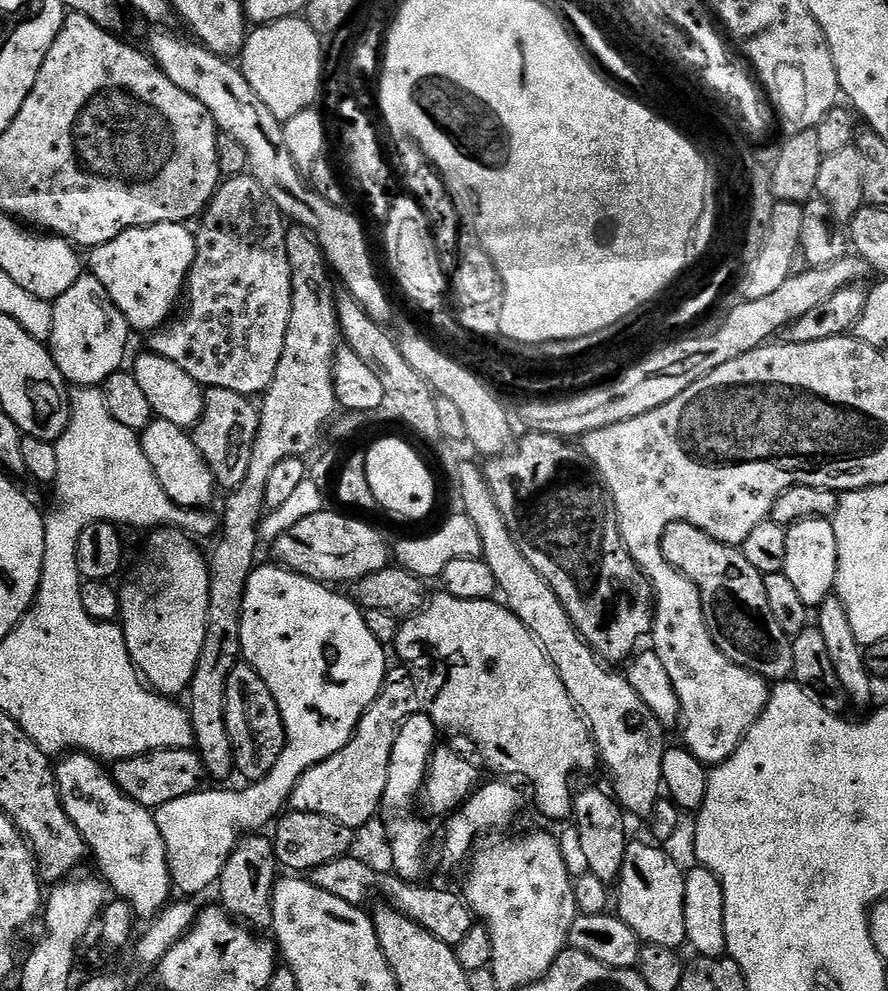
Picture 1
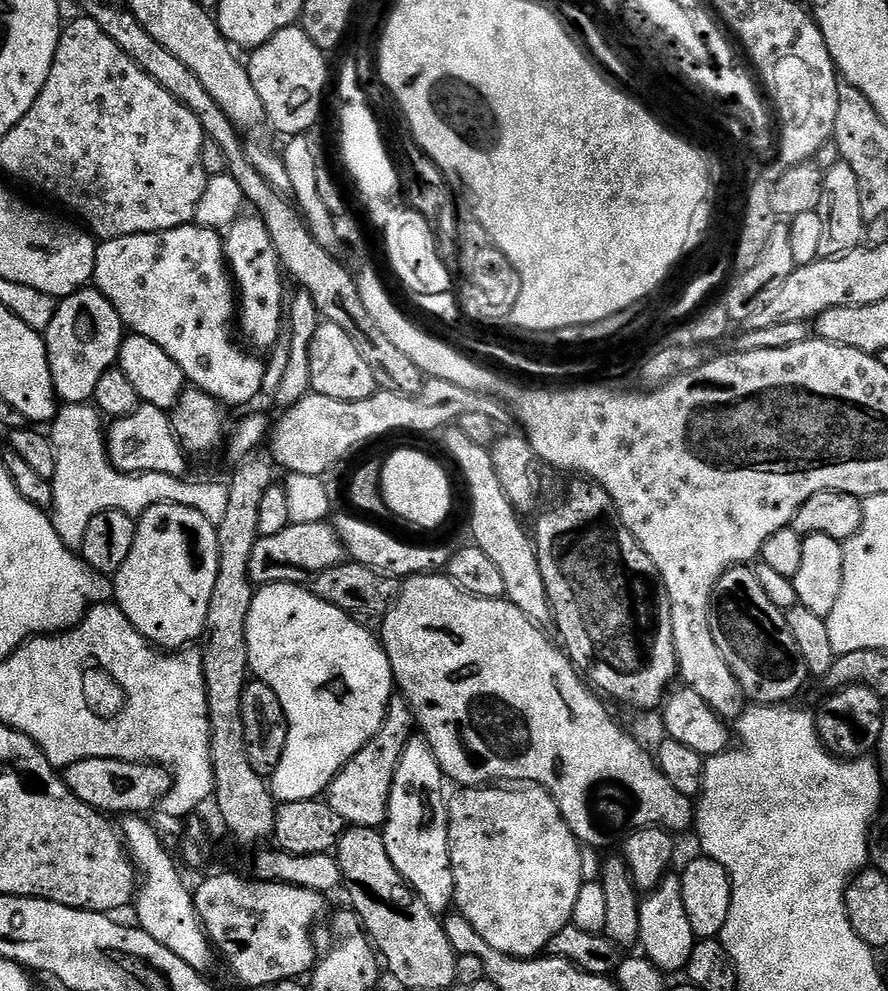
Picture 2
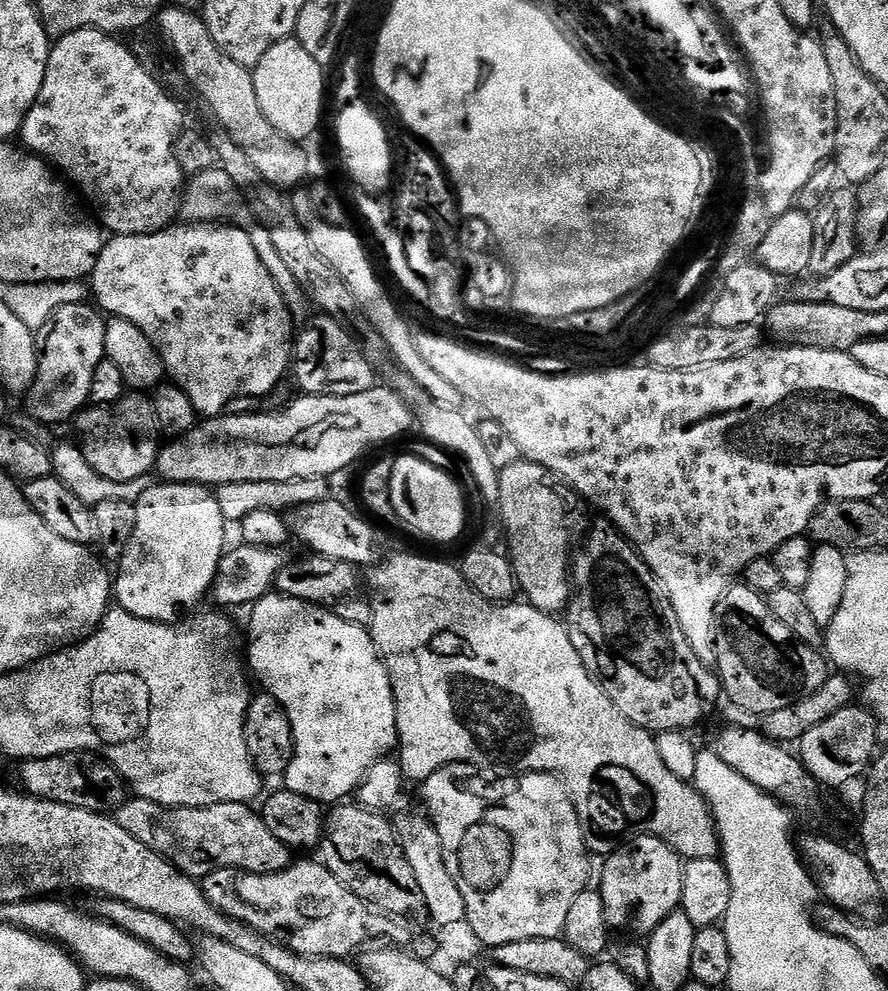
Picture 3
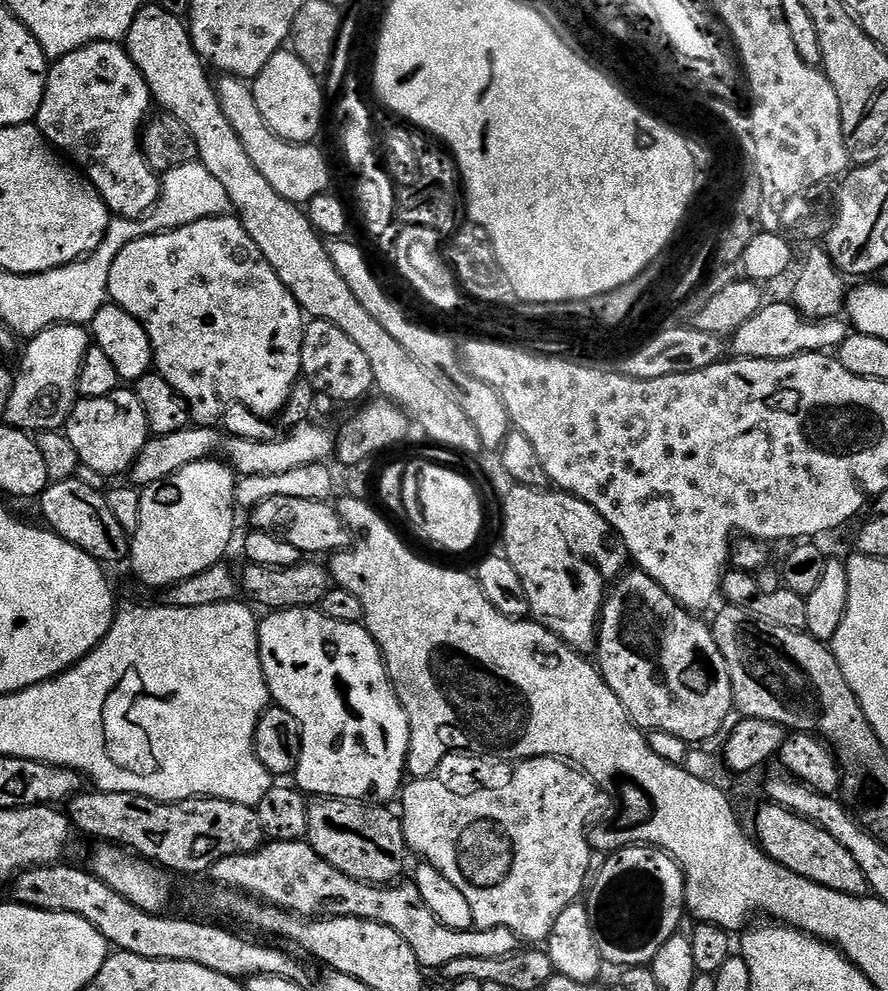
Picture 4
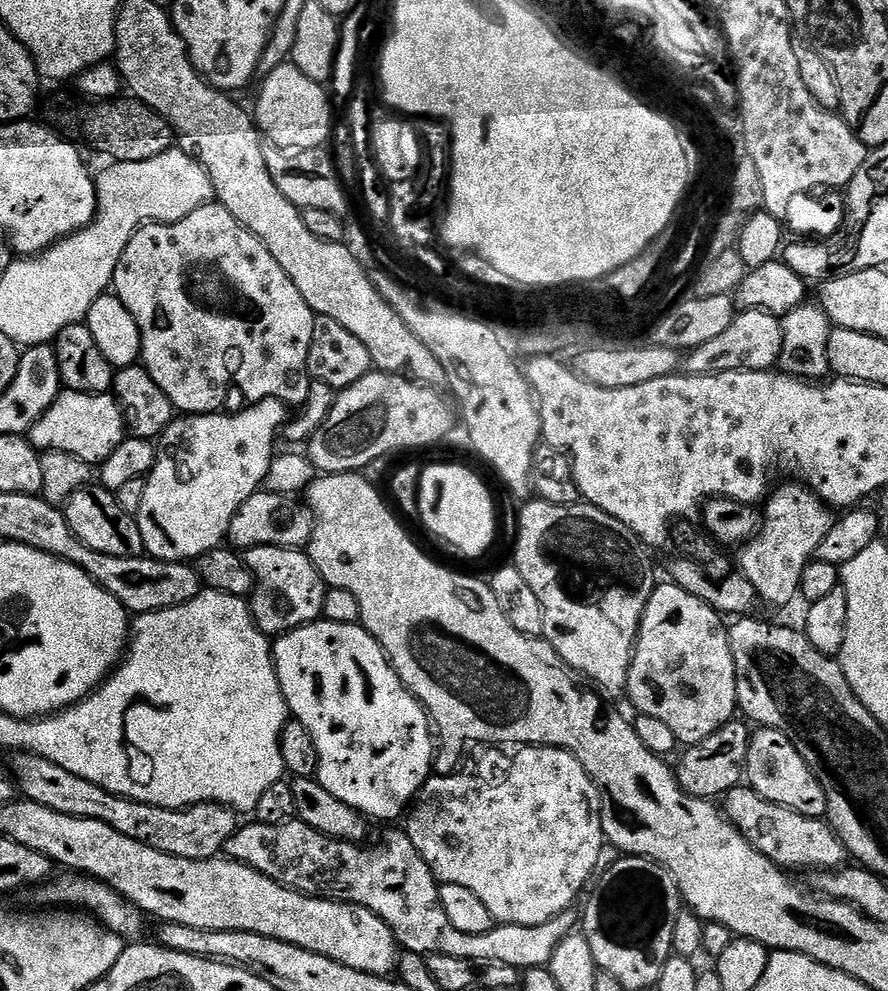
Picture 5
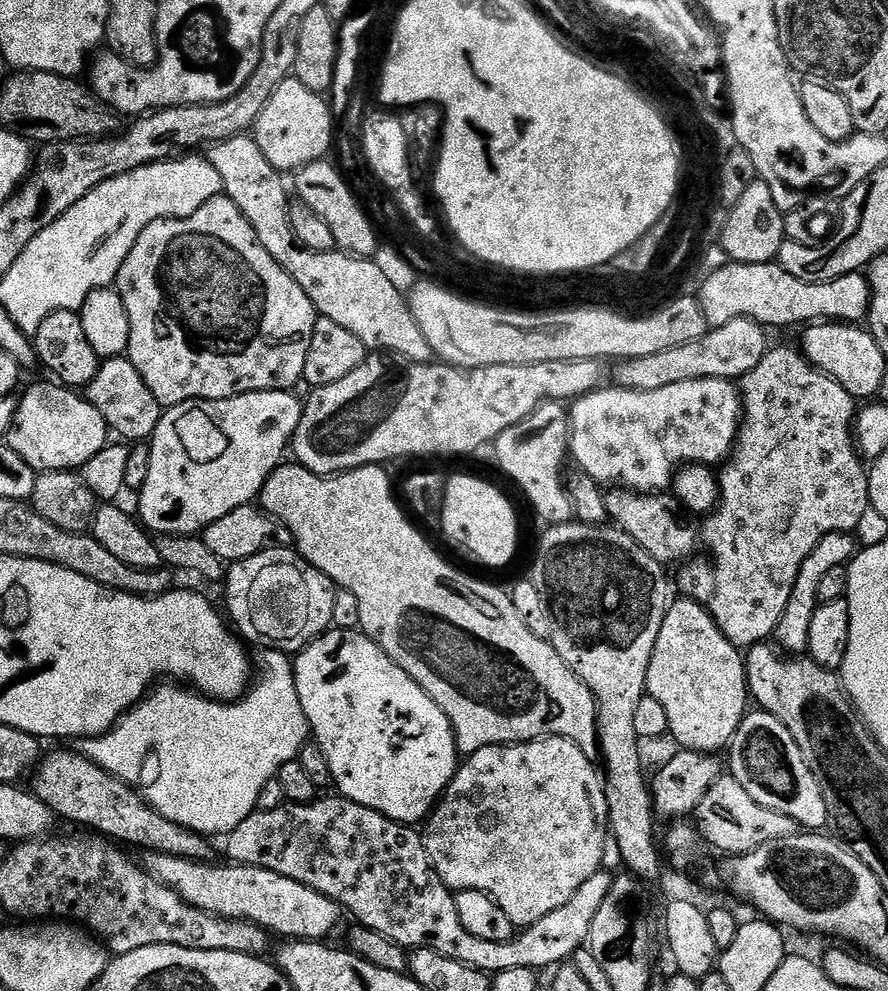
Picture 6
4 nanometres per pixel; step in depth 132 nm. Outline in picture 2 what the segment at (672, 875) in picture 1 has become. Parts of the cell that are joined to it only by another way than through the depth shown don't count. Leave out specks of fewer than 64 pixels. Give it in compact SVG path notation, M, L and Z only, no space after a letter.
M668 874L655 885L640 901L640 927L639 947L643 955L648 957L654 966L658 966L666 974L672 972L683 973L690 962L690 954L694 950L697 936L691 929L687 918L686 906L683 905L683 894L680 892L681 877Z

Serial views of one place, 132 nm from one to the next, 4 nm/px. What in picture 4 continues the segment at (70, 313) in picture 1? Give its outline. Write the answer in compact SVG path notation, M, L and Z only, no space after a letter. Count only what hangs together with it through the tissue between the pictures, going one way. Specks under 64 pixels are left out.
M56 324L31 337L12 381L10 402L3 419L13 428L37 434L63 429L78 399L76 387L82 370L82 358L90 347L90 332L79 324Z

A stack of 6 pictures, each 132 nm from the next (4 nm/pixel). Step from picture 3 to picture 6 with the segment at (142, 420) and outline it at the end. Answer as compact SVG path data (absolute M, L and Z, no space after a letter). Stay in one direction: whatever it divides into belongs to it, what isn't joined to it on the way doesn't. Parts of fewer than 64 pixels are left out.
M59 382L52 384L32 384L21 395L16 404L12 429L8 432L6 443L28 463L36 473L48 471L69 471L83 469L94 454L98 454L110 442L110 429L106 418L94 410L87 395L73 390Z

